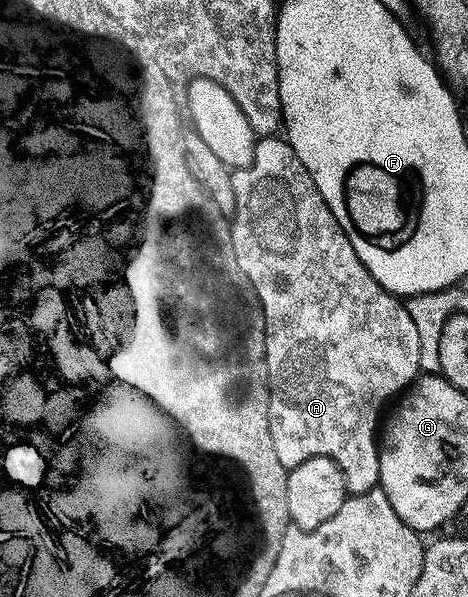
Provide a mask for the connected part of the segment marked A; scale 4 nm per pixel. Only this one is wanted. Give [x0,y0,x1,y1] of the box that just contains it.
[230,135,422,494]

